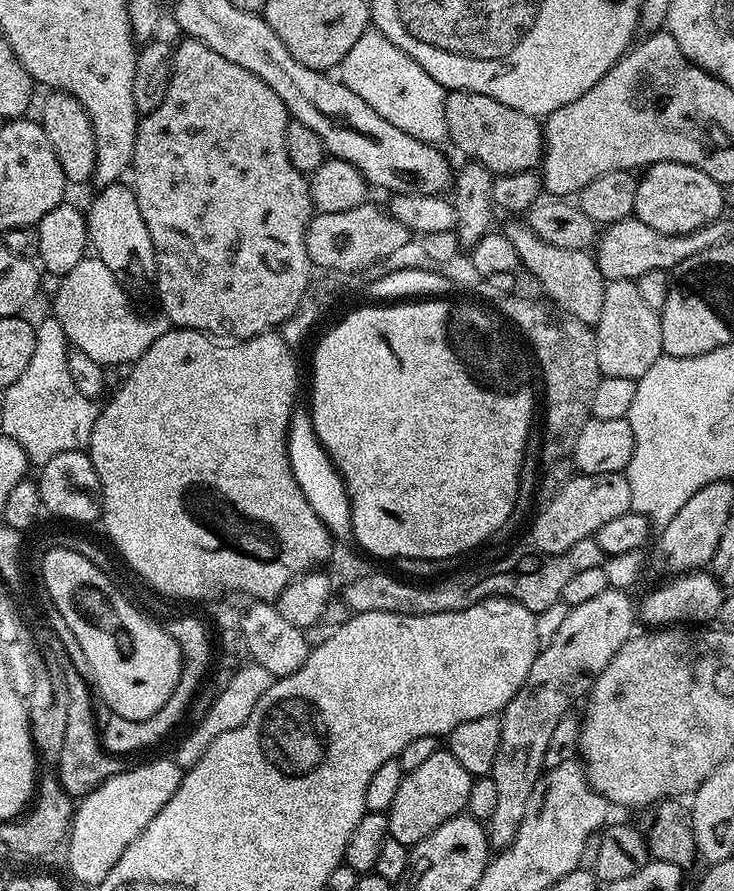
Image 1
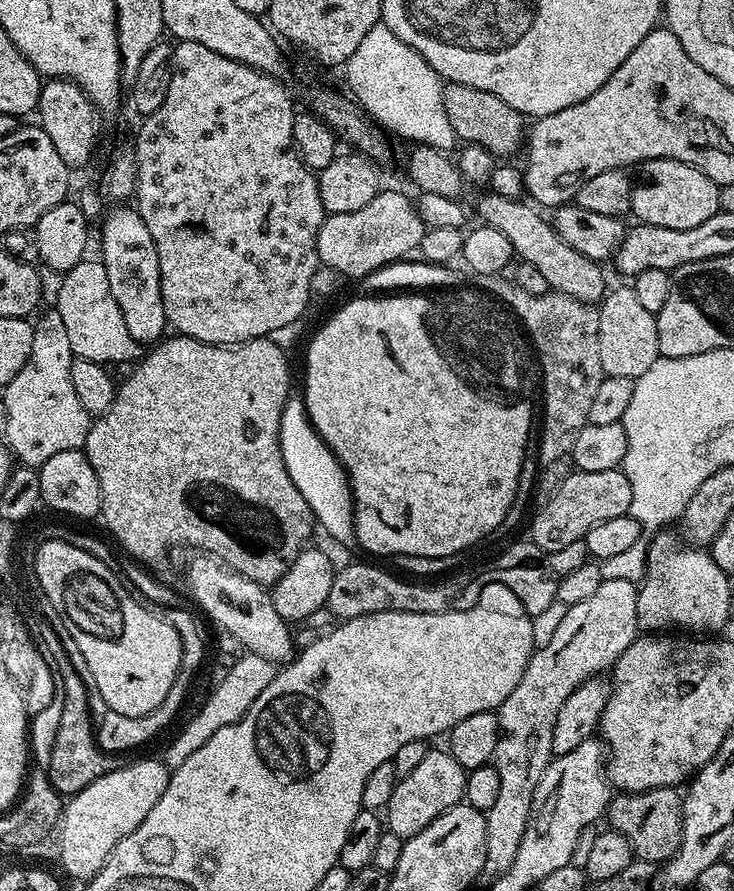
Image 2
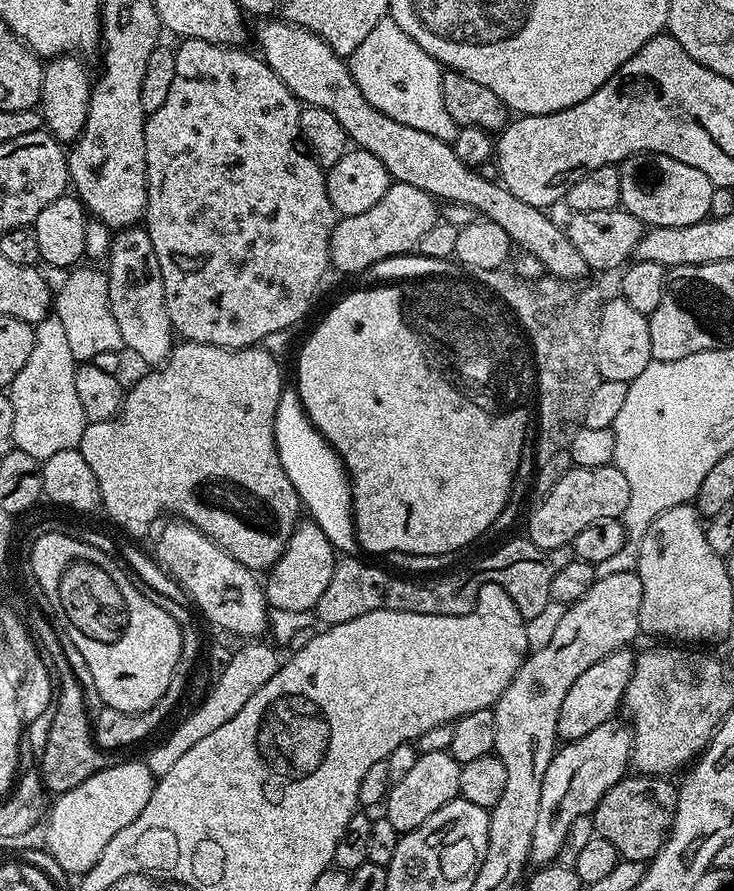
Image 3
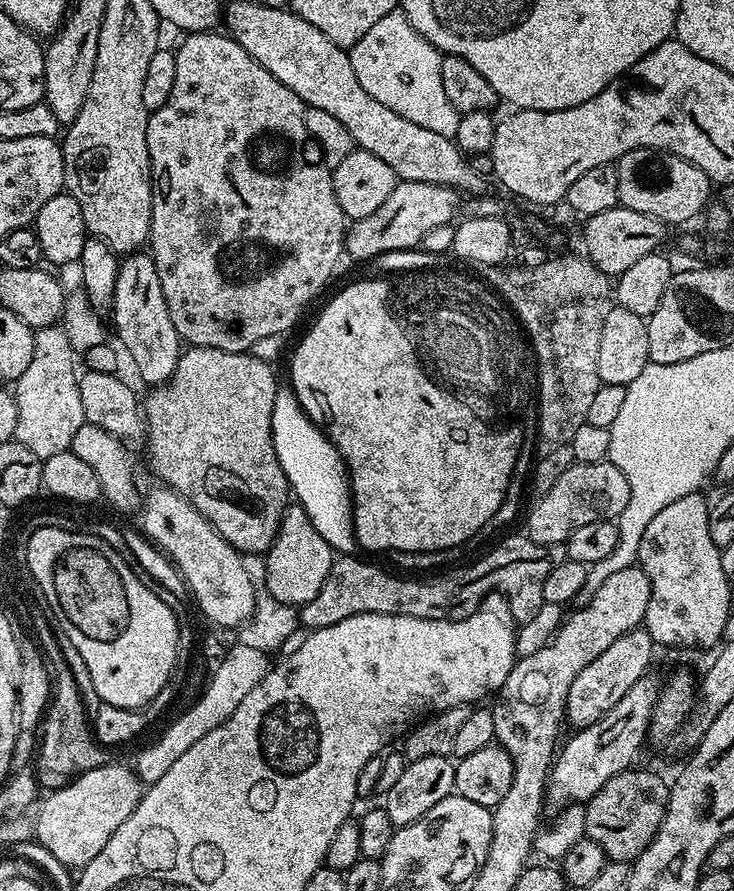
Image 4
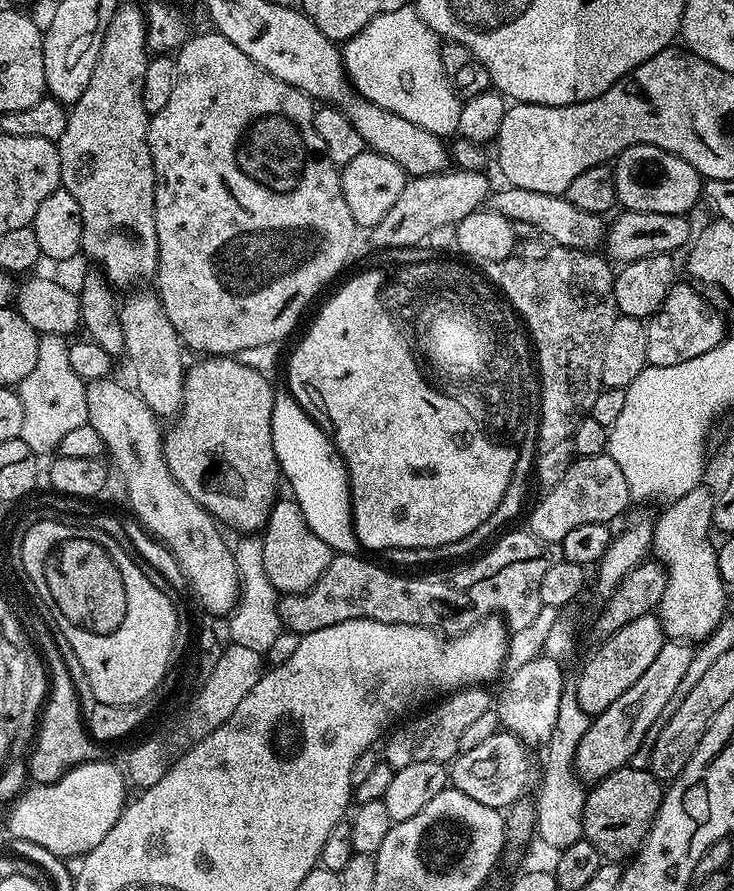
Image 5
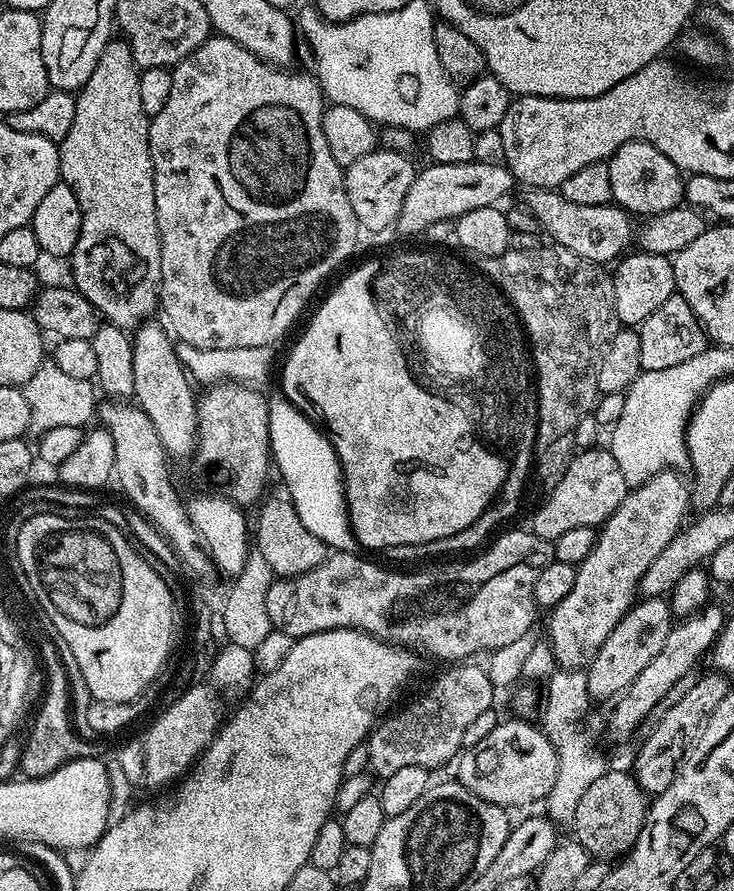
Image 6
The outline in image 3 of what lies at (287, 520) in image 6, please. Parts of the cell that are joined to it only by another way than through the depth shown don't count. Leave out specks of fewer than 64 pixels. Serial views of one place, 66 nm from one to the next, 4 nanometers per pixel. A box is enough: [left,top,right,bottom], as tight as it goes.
[263,518,337,611]

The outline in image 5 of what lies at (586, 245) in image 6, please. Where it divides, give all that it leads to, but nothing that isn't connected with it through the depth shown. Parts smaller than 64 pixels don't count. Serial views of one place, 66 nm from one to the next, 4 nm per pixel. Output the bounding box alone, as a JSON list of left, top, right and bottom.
[483,186,606,252]

